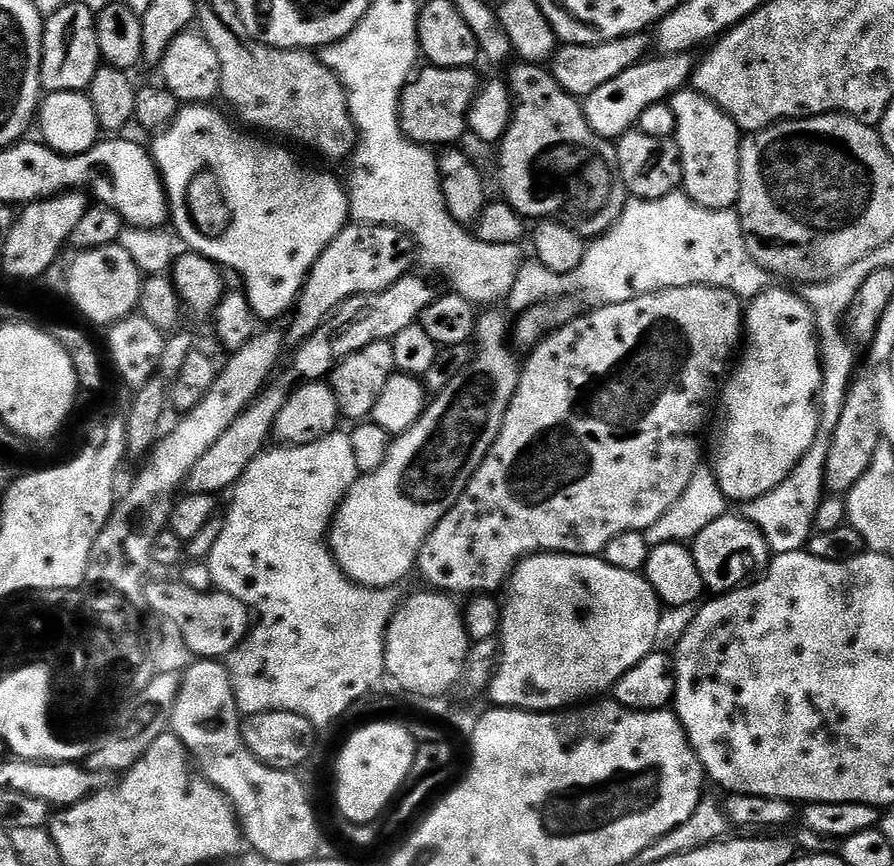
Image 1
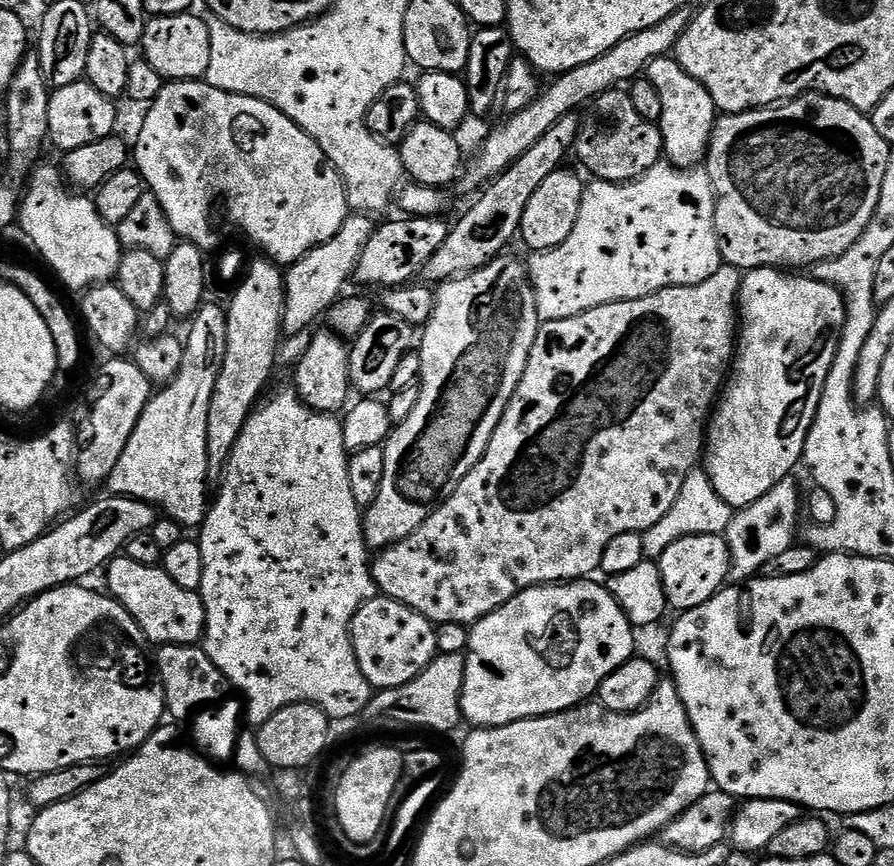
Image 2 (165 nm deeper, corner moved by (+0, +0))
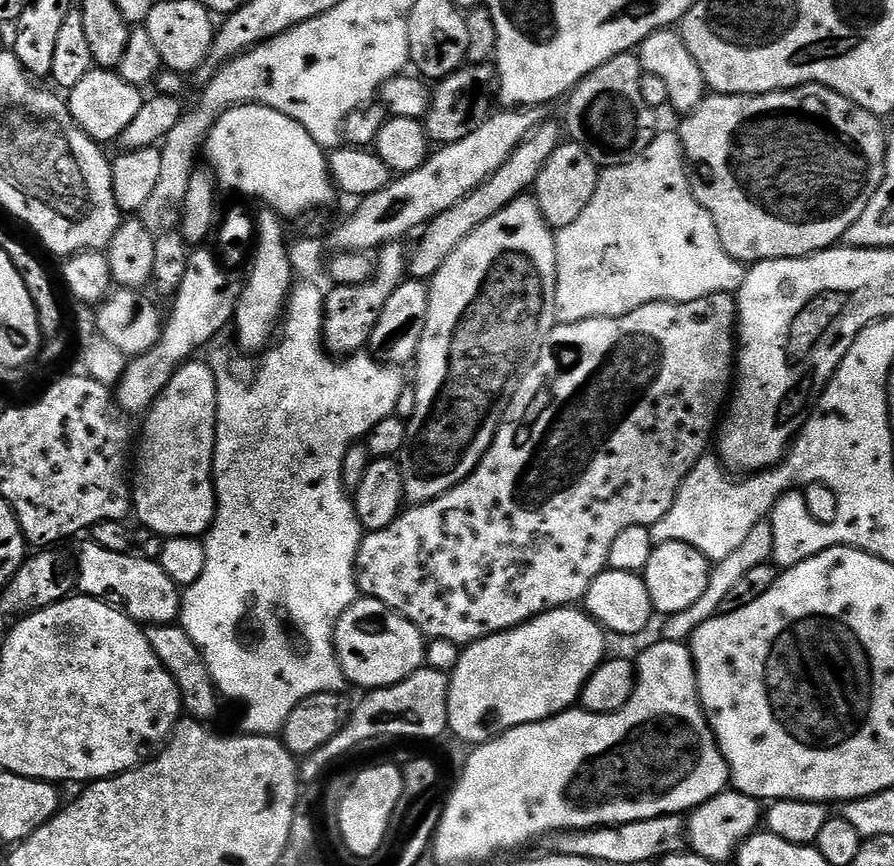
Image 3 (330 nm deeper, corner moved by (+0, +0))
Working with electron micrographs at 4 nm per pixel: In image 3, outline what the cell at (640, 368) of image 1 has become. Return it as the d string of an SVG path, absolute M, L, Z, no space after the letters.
M727 292L710 294L706 298L698 298L694 302L686 302L685 304L675 304L669 300L650 302L646 306L638 306L630 314L622 314L621 316L590 318L589 320L574 322L573 324L557 323L555 328L548 331L548 336L544 339L544 344L541 346L540 353L538 354L538 362L534 362L532 369L521 378L520 385L510 402L510 406L504 411L504 418L500 421L500 428L496 431L496 437L492 439L492 444L488 447L486 455L481 458L480 465L461 484L455 484L450 491L442 494L438 499L430 500L427 504L418 504L401 511L397 520L390 522L390 526L386 526L377 532L369 532L361 539L360 549L356 555L356 586L359 595L369 600L382 602L388 608L393 608L400 616L406 617L410 623L418 626L418 630L423 632L425 637L454 642L461 646L473 644L482 638L493 636L499 632L509 632L510 629L516 628L528 620L533 620L535 616L541 616L542 613L549 612L555 608L567 608L569 606L579 605L583 601L586 593L590 590L590 582L594 582L594 578L598 578L598 574L608 568L610 546L614 546L614 538L618 538L618 534L622 534L622 530L630 530L630 526L642 526L643 528L651 529L653 524L660 521L668 513L670 506L674 506L674 498L678 494L678 490L682 486L686 474L690 474L692 467L709 451L708 443L711 440L713 443L714 433L717 431L718 421L722 416L722 409L729 399L730 389L734 384L734 353L737 351L737 348L738 317L736 315L736 298L735 295Z

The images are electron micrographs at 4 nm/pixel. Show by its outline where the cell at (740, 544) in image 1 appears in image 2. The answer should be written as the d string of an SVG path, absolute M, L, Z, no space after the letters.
M723 535L687 536L666 546L658 563L669 609L677 613L689 612L702 606L712 595L729 583L732 570L731 548Z

